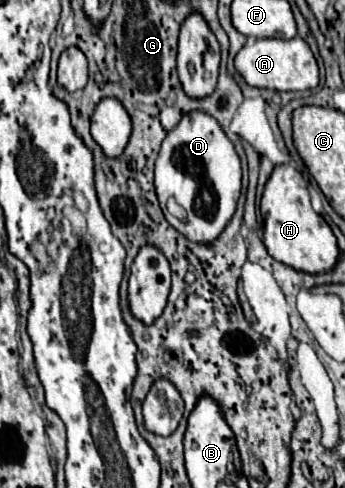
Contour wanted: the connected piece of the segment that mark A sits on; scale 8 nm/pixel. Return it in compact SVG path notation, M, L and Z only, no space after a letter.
M302 37L294 39L256 39L248 41L236 55L236 69L242 73L248 85L266 87L274 91L306 91L320 83L318 63Z

